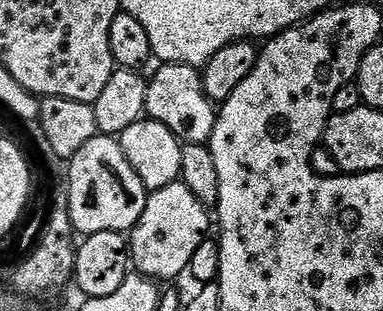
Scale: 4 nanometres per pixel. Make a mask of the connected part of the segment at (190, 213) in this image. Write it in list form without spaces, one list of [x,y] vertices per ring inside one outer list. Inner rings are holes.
[[[178,180],[161,190],[150,193],[145,202],[145,210],[135,227],[129,233],[129,256],[135,260],[183,260],[190,262],[197,246],[212,231],[213,220],[209,210]],[[171,204],[175,208],[171,208]]]

